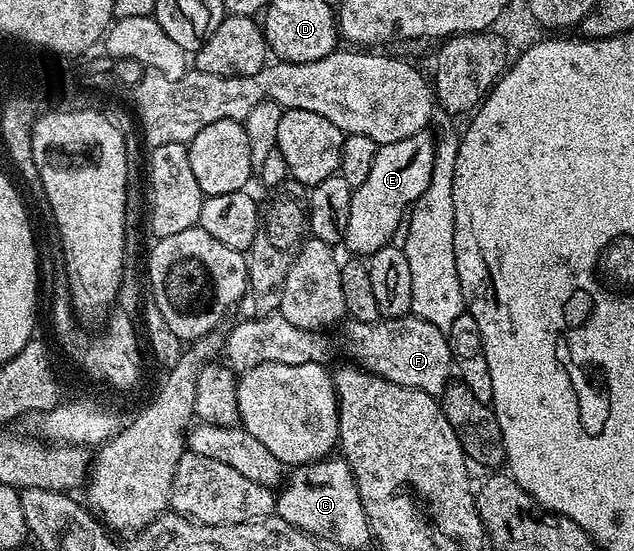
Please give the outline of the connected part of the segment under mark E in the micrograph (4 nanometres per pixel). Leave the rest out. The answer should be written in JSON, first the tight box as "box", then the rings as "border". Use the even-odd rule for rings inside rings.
{"box":[343,129,437,257],"border":[[[425,129],[414,133],[414,137],[406,137],[402,141],[382,143],[377,146],[374,165],[362,185],[354,188],[350,201],[350,221],[346,225],[343,246],[352,250],[351,254],[356,257],[367,257],[378,249],[389,246],[392,239],[401,230],[406,216],[409,214],[412,204],[426,193],[426,185],[430,185],[430,173],[434,173],[434,157],[436,156],[437,140],[432,139],[431,130]]]}

